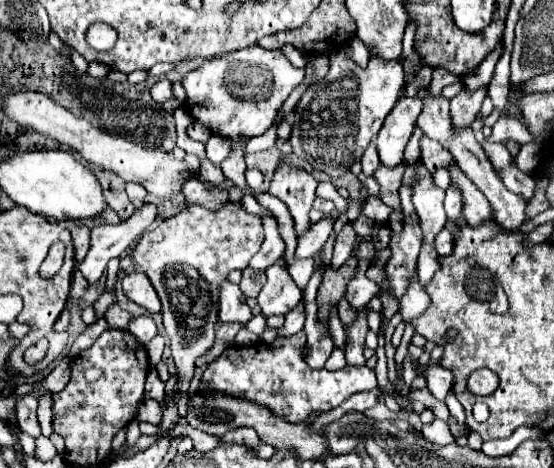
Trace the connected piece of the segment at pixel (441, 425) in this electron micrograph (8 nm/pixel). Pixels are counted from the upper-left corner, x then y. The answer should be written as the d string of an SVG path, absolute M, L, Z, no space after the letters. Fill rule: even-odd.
M434 418L432 424L428 424L428 426L422 428L422 436L424 436L426 440L430 440L430 442L434 442L434 444L442 444L442 446L454 442L454 436L450 434L448 424L446 424L444 420L438 420L438 418Z

